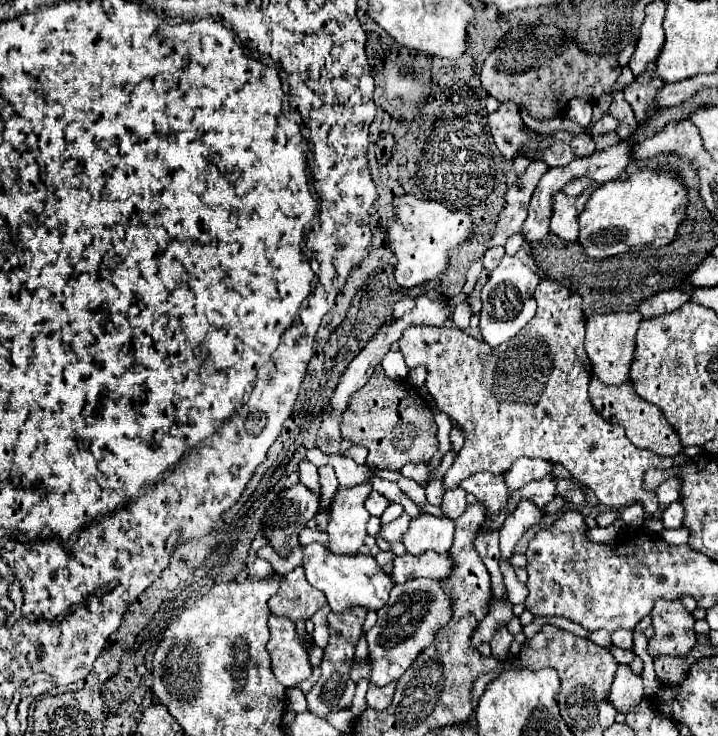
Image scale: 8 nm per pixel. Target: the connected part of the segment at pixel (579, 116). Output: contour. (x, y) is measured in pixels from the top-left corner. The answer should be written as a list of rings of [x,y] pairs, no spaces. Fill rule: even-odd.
[[[572,99],[568,103],[566,115],[570,121],[578,123],[580,127],[588,127],[592,123],[592,103],[582,101],[582,99]]]

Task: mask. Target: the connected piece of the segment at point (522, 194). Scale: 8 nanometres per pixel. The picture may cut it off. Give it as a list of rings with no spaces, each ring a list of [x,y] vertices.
[[[536,159],[526,167],[526,171],[518,177],[518,181],[508,189],[506,207],[500,213],[496,233],[494,233],[492,241],[488,243],[488,247],[504,245],[510,235],[514,235],[514,233],[518,233],[522,229],[522,225],[526,221],[526,211],[528,211],[528,205],[530,205],[530,197],[532,197],[534,189],[538,187],[540,177],[548,169],[550,167],[546,165],[546,161]]]

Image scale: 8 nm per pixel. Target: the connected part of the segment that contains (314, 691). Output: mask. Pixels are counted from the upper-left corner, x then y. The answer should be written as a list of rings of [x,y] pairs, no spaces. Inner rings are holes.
[[[362,607],[348,609],[348,611],[340,613],[340,615],[336,615],[336,613],[330,613],[330,615],[328,615],[330,643],[326,645],[324,657],[322,657],[322,663],[320,663],[322,675],[320,675],[318,683],[316,683],[316,685],[310,689],[310,693],[306,695],[310,713],[314,713],[314,715],[318,715],[318,717],[326,717],[330,711],[344,709],[344,707],[350,707],[350,705],[352,705],[352,697],[354,697],[354,691],[356,691],[356,683],[350,681],[350,669],[352,669],[352,657],[354,657],[356,641],[358,641],[360,635],[362,635],[364,617],[366,617],[366,609],[362,609]]]

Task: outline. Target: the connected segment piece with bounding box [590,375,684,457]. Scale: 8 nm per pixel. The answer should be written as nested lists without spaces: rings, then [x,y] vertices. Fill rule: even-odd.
[[[592,375],[590,399],[592,399],[594,409],[606,421],[622,425],[626,429],[626,435],[634,445],[652,449],[654,453],[660,453],[666,457],[674,457],[676,453],[680,453],[684,449],[684,445],[678,441],[678,433],[674,433],[674,429],[670,429],[670,423],[666,421],[666,417],[662,417],[662,409],[658,409],[656,405],[650,405],[648,401],[642,401],[642,397],[638,397],[634,393],[630,383],[624,383],[620,387],[608,387],[598,377]]]

